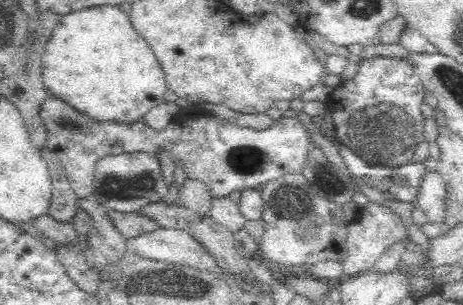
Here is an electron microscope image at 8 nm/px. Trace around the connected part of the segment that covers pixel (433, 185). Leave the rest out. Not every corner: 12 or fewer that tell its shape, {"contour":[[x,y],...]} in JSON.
{"contour":[[440,174],[423,178],[415,205],[429,223],[447,223]]}

